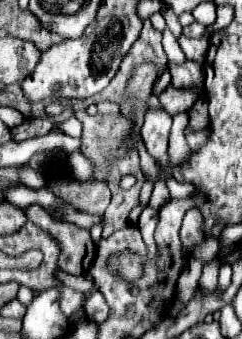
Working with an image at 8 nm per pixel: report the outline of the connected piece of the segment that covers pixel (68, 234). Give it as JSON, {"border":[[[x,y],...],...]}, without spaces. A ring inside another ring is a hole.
{"border":[[[63,221],[63,223],[49,225],[47,233],[55,237],[55,241],[59,243],[59,249],[61,249],[59,269],[73,275],[83,275],[91,269],[97,247],[87,229],[81,229],[75,223]]]}

